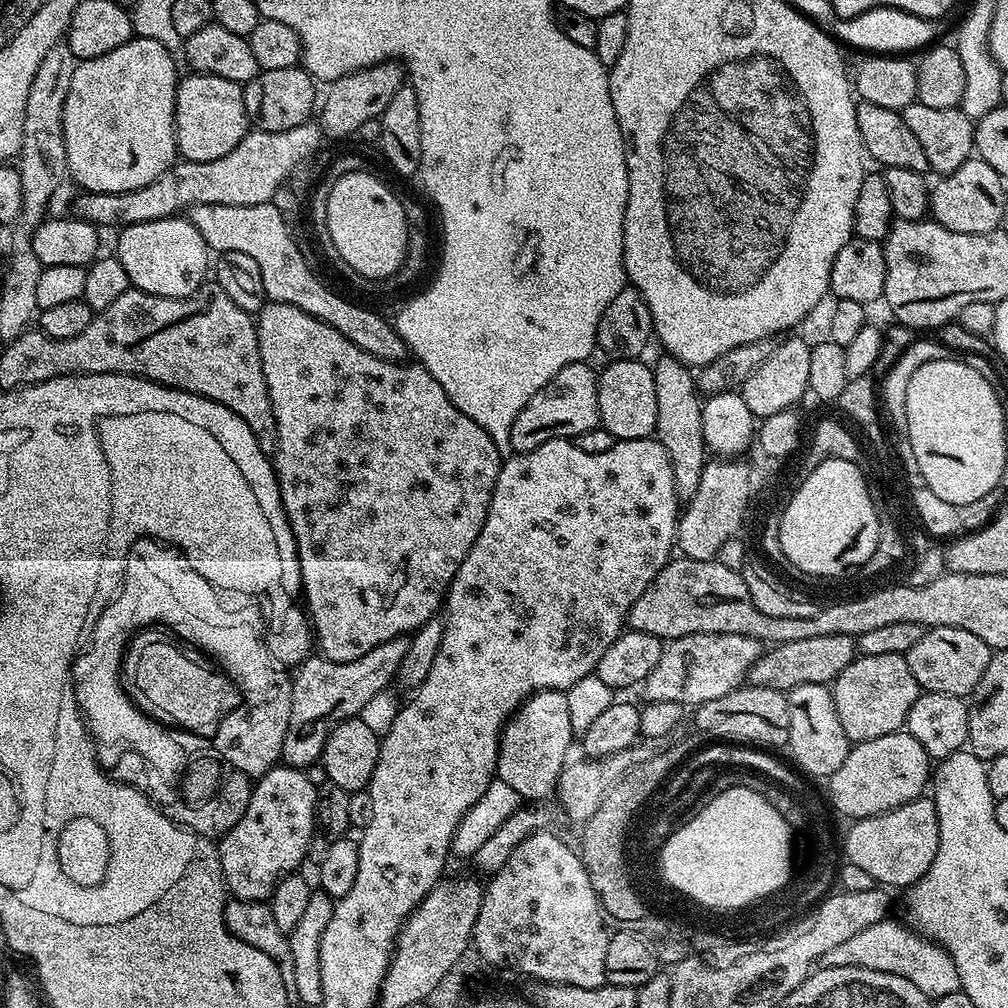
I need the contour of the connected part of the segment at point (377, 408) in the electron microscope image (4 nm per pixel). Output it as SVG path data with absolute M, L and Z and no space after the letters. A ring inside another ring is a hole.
M265 303L258 313L256 333L262 358L262 374L266 374L266 390L270 394L270 406L276 419L276 481L280 487L280 501L296 543L302 600L314 629L315 643L322 655L334 662L354 662L354 658L370 654L374 646L382 646L382 642L390 642L390 638L408 636L415 632L441 611L458 566L462 566L478 534L482 534L502 457L494 442L490 442L490 434L486 434L486 430L482 430L474 418L466 418L466 414L462 414L458 406L450 402L446 390L442 390L442 386L425 370L423 364L383 360L354 346L354 342L338 334L334 326L289 304Z

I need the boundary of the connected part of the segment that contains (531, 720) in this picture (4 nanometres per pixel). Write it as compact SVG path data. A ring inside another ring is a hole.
M555 688L535 692L517 708L504 726L504 733L500 736L496 776L525 801L544 800L556 791L556 784L569 759L568 747L571 744L574 744L574 733L570 726L570 709L565 693Z

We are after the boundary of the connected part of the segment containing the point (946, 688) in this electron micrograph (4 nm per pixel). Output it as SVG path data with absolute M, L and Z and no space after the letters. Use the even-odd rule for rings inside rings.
M929 628L922 638L918 638L917 644L910 646L904 657L921 690L968 698L978 686L982 674L986 674L992 654L993 649L988 648L982 638L970 634L970 630Z

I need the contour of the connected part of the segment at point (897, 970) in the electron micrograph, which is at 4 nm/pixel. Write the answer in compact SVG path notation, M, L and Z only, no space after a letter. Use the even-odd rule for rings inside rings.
M894 918L868 926L861 933L854 934L849 941L834 946L819 960L824 968L837 968L838 966L858 966L864 969L882 970L883 973L896 974L914 982L922 993L929 999L935 1000L954 992L960 987L957 967L953 959L943 948L943 945L932 942L928 937L921 936L915 929L905 923L898 923Z

